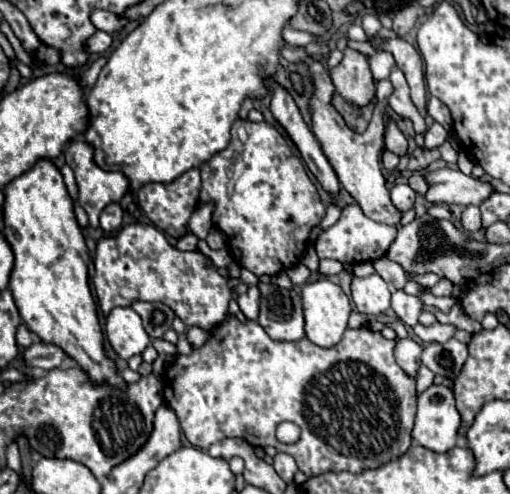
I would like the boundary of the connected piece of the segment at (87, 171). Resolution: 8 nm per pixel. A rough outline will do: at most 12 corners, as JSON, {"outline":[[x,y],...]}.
{"outline":[[72,141],[66,163],[74,169],[78,203],[98,225],[100,211],[128,191],[122,173],[106,173],[92,147]]}

